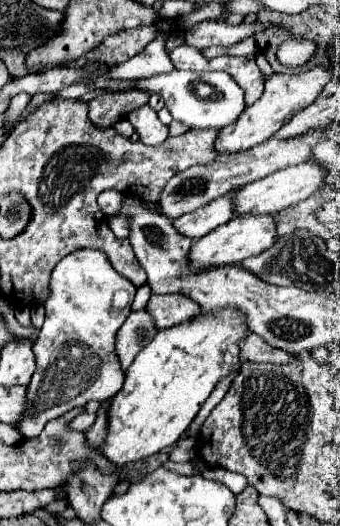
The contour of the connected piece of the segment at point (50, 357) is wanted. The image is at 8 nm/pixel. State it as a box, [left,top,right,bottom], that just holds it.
[16,249,136,441]

